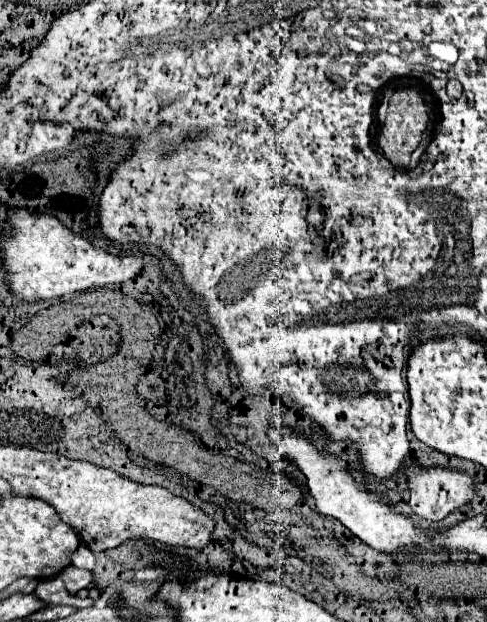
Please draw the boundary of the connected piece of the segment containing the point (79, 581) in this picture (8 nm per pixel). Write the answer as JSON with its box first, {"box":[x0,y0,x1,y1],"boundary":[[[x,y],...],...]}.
{"box":[61,565,93,595],"boundary":[[[69,565],[67,569],[63,569],[61,579],[63,579],[67,591],[75,595],[79,589],[87,587],[87,585],[93,581],[93,575],[91,575],[91,571],[87,571],[87,569],[79,569],[79,567]]]}

